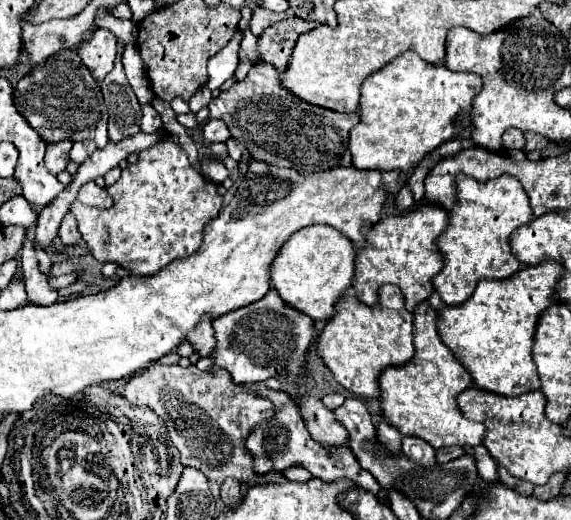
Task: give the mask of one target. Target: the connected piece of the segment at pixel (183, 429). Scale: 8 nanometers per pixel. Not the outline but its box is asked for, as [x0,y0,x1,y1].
[124,365,274,499]

